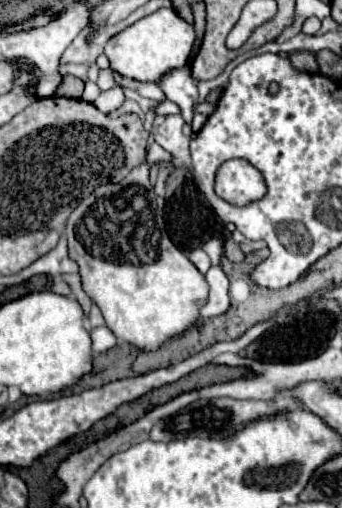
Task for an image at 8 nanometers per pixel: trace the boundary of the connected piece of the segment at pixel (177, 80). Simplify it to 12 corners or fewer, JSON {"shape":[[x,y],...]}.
{"shape":[[188,66],[162,76],[158,84],[166,98],[182,108],[192,124],[198,100]]}

